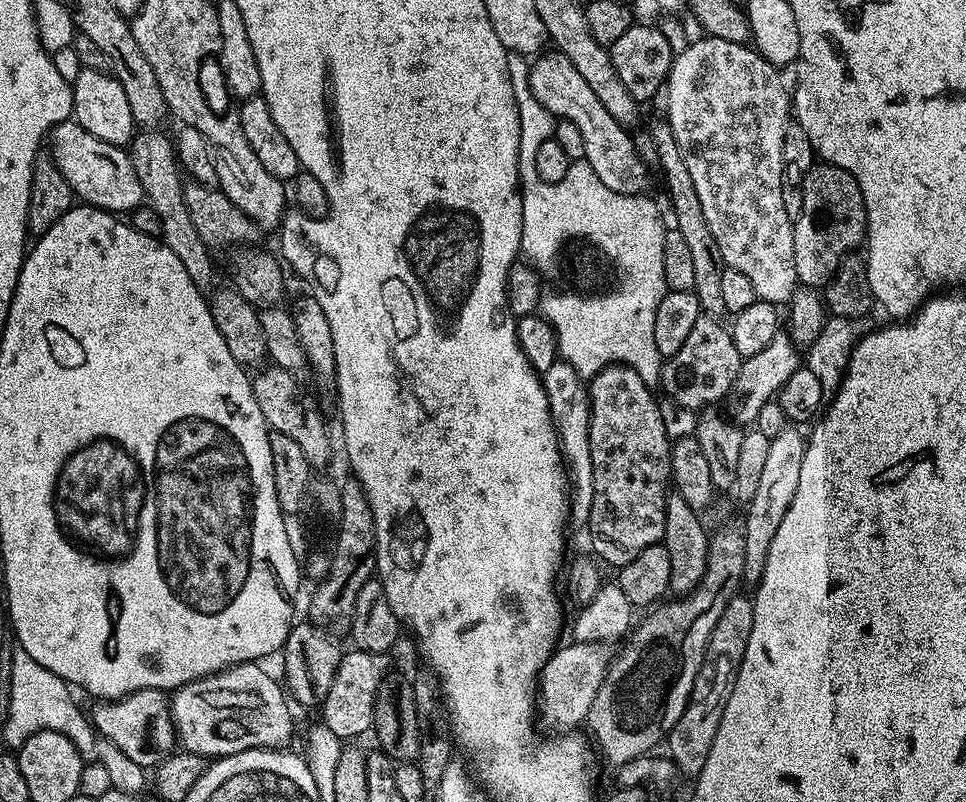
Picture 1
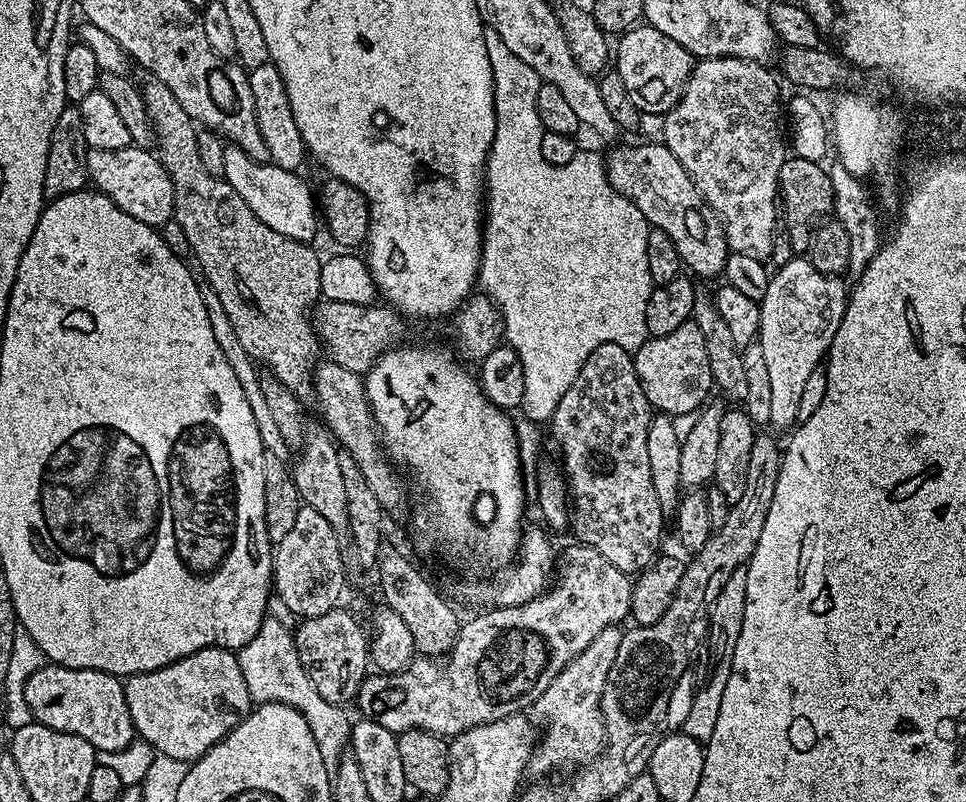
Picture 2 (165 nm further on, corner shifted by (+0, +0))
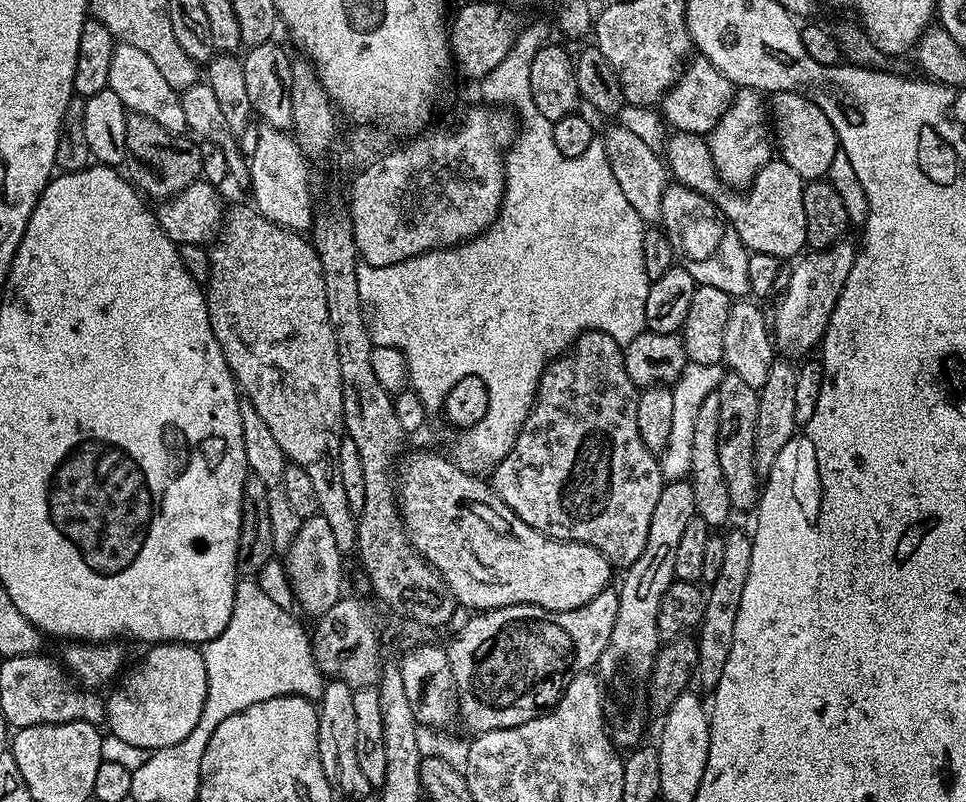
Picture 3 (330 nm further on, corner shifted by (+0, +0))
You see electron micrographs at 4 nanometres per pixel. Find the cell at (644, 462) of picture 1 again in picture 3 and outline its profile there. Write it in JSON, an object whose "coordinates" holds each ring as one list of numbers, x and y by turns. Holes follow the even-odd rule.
{"coordinates":[[584,332,572,345,570,351,553,360,548,369,542,374,540,385,536,388,536,400,532,404,530,414,506,458,491,469,492,480,490,487,497,496,534,530,543,536,555,540,573,540,579,544,594,546,617,569,626,570,634,562,638,562,638,554,646,550,646,534,650,534,650,518,654,515,654,506,658,502,658,494,662,494,666,479,661,472,661,461,657,453,648,449,646,442,642,442,642,434,638,434,638,398,640,392,636,384,630,382,630,374,626,374,624,365,624,348,610,334,605,332]]}

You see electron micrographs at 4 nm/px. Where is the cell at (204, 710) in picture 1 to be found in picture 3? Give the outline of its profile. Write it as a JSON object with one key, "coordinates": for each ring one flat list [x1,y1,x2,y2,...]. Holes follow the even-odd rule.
{"coordinates":[[157,644,145,652,144,662,135,669,129,667,111,689,112,694,105,701,105,723,109,733,122,741,148,751,177,745,189,736,202,716,206,702,206,666,203,651,190,644]]}

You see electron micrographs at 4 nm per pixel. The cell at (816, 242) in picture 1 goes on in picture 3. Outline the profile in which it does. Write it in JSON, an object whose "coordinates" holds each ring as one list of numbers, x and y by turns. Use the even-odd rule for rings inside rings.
{"coordinates":[[673,131,671,135,668,140,668,156,666,152,671,179,677,185,684,185,708,196,732,224,749,253,761,252,781,258,796,258,805,251,808,242,806,210,802,206,805,181,794,174,794,170,790,170,784,160,769,160,766,166,762,166,762,170,758,170,746,190,733,190,720,181,704,136,677,131]]}

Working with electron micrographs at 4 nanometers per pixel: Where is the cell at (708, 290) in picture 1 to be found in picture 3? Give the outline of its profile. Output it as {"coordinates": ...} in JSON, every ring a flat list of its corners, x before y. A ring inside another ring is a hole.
{"coordinates":[[725,374,721,379,721,384,717,386,714,394,718,398,718,462,722,462,722,474,726,478,726,490,730,490,730,502,737,513,748,511,748,513,751,513,753,509,757,507,762,491,761,485,758,483,756,467,752,464,752,459,754,458,754,426,758,426,758,392,757,389,751,388,746,382,742,381,737,376,733,374]]}

